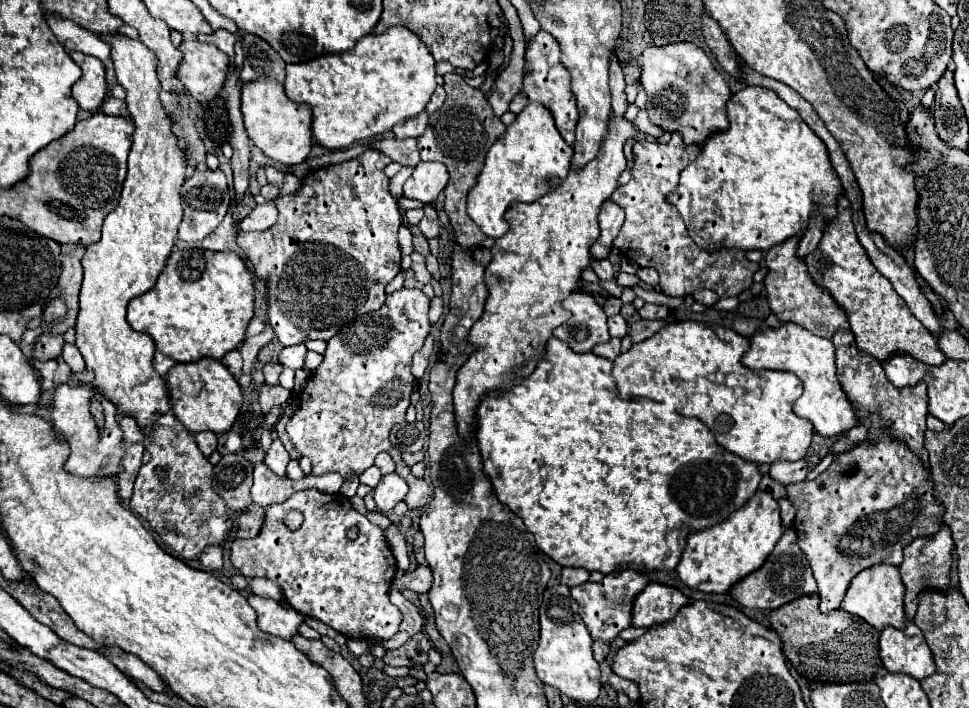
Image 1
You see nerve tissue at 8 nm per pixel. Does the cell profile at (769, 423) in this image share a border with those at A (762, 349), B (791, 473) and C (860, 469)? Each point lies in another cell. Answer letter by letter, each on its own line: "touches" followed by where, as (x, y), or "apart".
A: touches (780, 370)
B: touches (787, 460)
C: apart

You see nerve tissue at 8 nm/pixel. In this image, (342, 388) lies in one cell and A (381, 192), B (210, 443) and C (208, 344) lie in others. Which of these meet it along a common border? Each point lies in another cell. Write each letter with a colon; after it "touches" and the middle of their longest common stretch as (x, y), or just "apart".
A: touches (357, 317)
B: apart
C: apart

